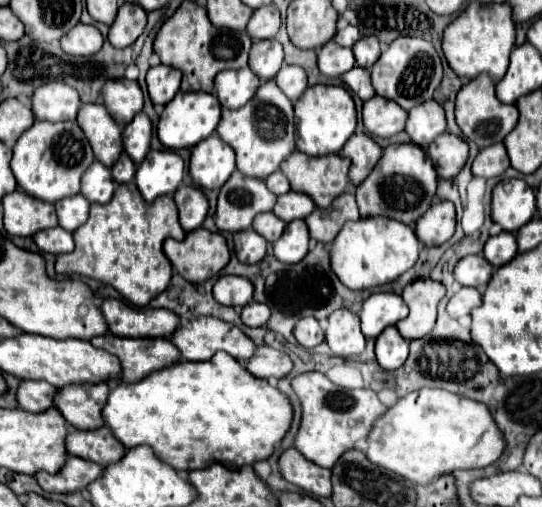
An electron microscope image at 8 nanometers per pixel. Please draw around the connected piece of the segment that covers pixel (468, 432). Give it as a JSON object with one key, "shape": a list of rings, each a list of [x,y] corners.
{"shape":[[[420,388],[398,400],[378,420],[368,436],[366,456],[414,484],[430,484],[438,476],[454,470],[486,468],[494,464],[506,448],[506,438],[496,426],[486,404],[462,398],[448,390]]]}

